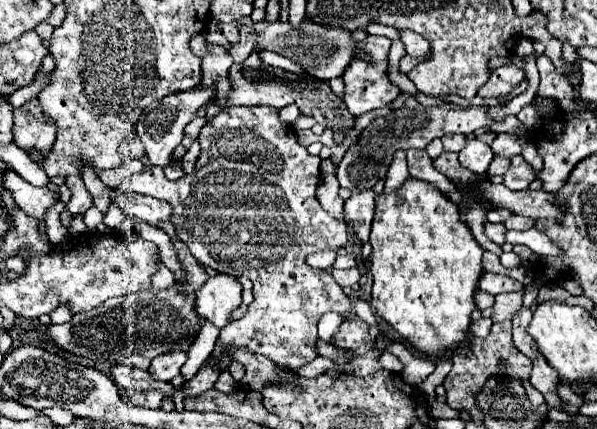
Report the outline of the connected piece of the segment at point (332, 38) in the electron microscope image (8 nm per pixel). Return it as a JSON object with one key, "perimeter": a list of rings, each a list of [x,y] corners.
{"perimeter":[[[303,19],[299,27],[293,27],[289,21],[285,21],[285,23],[283,21],[251,23],[251,29],[243,29],[243,33],[239,35],[239,41],[231,43],[229,53],[235,63],[243,63],[253,53],[253,49],[261,51],[265,47],[273,47],[275,53],[295,57],[295,61],[301,61],[301,63],[305,59],[305,73],[319,81],[331,81],[335,77],[343,77],[343,73],[349,69],[349,65],[357,59],[369,61],[365,51],[359,47],[359,41],[355,41],[351,37],[349,29],[325,27],[311,19]]]}

